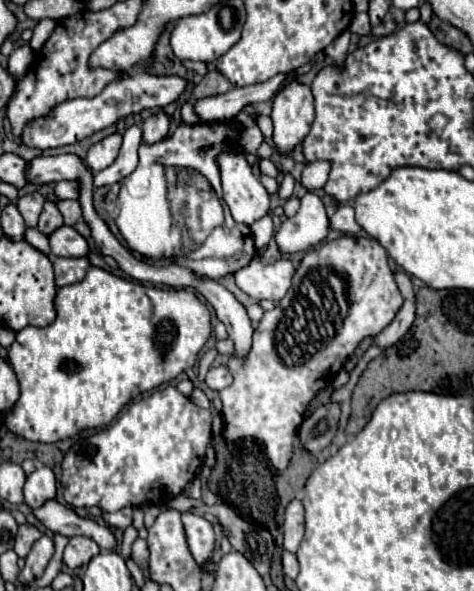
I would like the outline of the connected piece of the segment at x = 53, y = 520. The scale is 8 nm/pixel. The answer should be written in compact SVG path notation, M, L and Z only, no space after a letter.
M46 500L40 508L32 510L34 516L52 532L60 532L68 538L88 536L100 544L104 550L116 550L116 540L106 526L100 526L94 520L86 520L74 514L74 510L58 504L56 500Z

